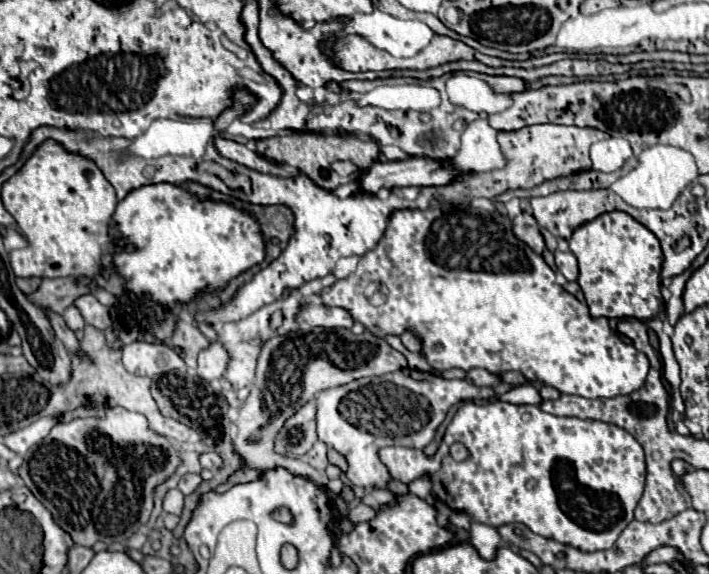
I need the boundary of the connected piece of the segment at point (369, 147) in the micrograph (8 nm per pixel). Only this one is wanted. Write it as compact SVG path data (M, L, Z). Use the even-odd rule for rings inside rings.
M302 132L302 134L294 134L294 136L274 136L274 138L264 138L258 142L258 150L274 162L286 162L294 168L298 168L300 172L304 172L306 176L310 176L318 186L326 188L326 190L334 190L340 186L340 176L332 174L332 164L338 160L350 160L356 166L360 166L362 170L368 170L374 162L378 162L380 158L380 150L378 144L374 140L360 140L356 136L338 136L338 134L316 134L316 132Z

